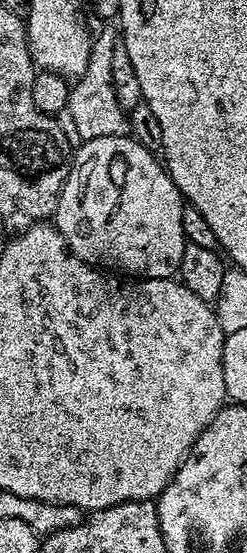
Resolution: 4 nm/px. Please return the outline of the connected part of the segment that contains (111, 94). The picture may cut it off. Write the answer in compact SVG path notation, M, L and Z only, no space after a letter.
M97 18L94 21L90 27L87 68L74 81L67 106L67 114L71 116L73 126L82 141L130 133L128 113L126 109L119 106L118 99L115 97L114 84L111 82L111 57L114 54L114 46L119 42L119 34L112 21L103 18Z

